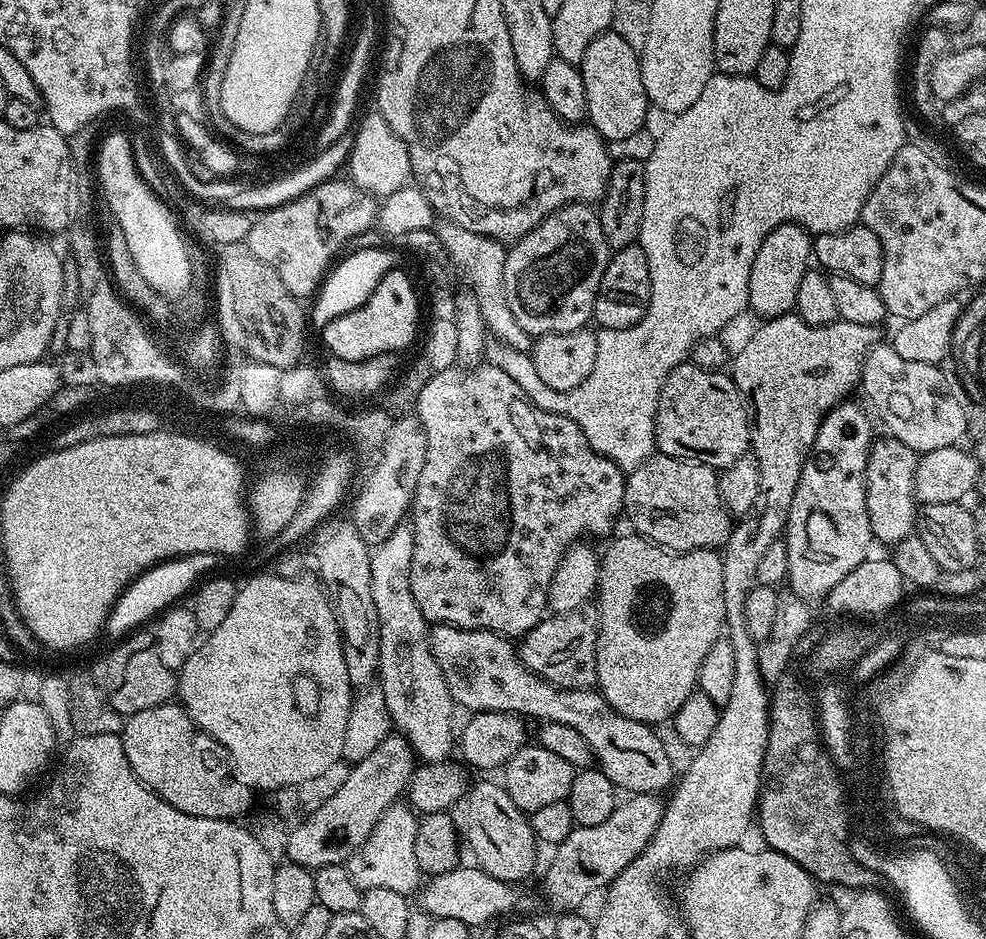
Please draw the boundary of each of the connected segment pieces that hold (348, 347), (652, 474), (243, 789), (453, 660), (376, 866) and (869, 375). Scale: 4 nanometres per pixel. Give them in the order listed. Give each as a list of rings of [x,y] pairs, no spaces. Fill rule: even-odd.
[[[397,266],[387,272],[382,278],[382,282],[378,282],[378,286],[374,286],[374,294],[370,294],[370,298],[365,304],[334,318],[324,327],[322,336],[324,336],[325,346],[329,348],[327,351],[331,355],[347,360],[365,360],[387,352],[400,354],[403,353],[403,348],[411,346],[412,339],[416,336],[416,323],[420,320],[420,300],[416,297],[416,288],[412,285],[411,278],[403,272],[402,268]]]
[[[663,454],[649,456],[633,472],[627,473],[624,482],[624,508],[626,516],[628,512],[633,526],[636,527],[633,529],[639,535],[670,552],[693,552],[699,548],[723,549],[734,527],[733,517],[724,509],[720,497],[720,481],[717,473],[707,464],[679,460]]]
[[[179,703],[159,704],[123,721],[122,739],[134,774],[167,804],[198,818],[240,818],[252,804],[253,789],[237,780],[219,742],[196,727]]]
[[[437,624],[431,629],[432,653],[444,675],[453,701],[469,713],[514,712],[521,718],[533,716],[536,722],[549,720],[574,726],[590,746],[600,771],[610,778],[617,789],[625,793],[663,793],[674,784],[672,760],[664,744],[647,724],[626,718],[604,701],[592,688],[557,688],[536,676],[520,660],[517,645],[509,637],[486,630],[466,630],[449,624]]]
[[[395,802],[384,812],[362,848],[346,862],[348,873],[361,891],[383,886],[408,896],[419,887],[422,873],[414,855],[418,824],[415,811],[405,803]]]
[[[877,346],[872,349],[872,353],[864,363],[862,392],[863,388],[869,402],[872,403],[871,411],[875,413],[878,420],[880,415],[881,422],[888,427],[887,431],[891,436],[898,442],[910,446],[918,454],[959,445],[960,439],[968,432],[965,401],[960,401],[956,397],[954,384],[946,380],[942,369],[935,364],[910,362],[902,358],[902,354],[898,354],[890,346],[884,346],[884,348]]]

